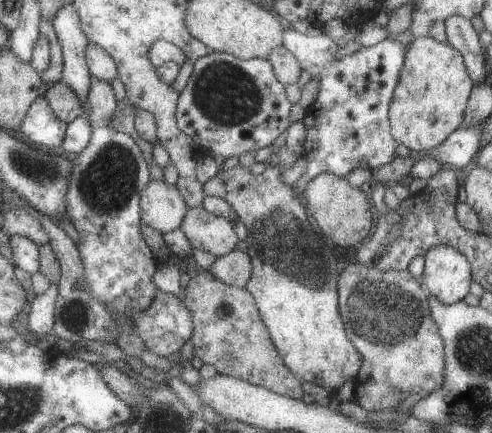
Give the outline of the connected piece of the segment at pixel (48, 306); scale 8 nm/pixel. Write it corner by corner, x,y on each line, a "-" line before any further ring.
58,284
49,288
47,293
36,295
32,301
29,312
28,328
39,333
39,335
51,334
56,326
58,295
60,287

